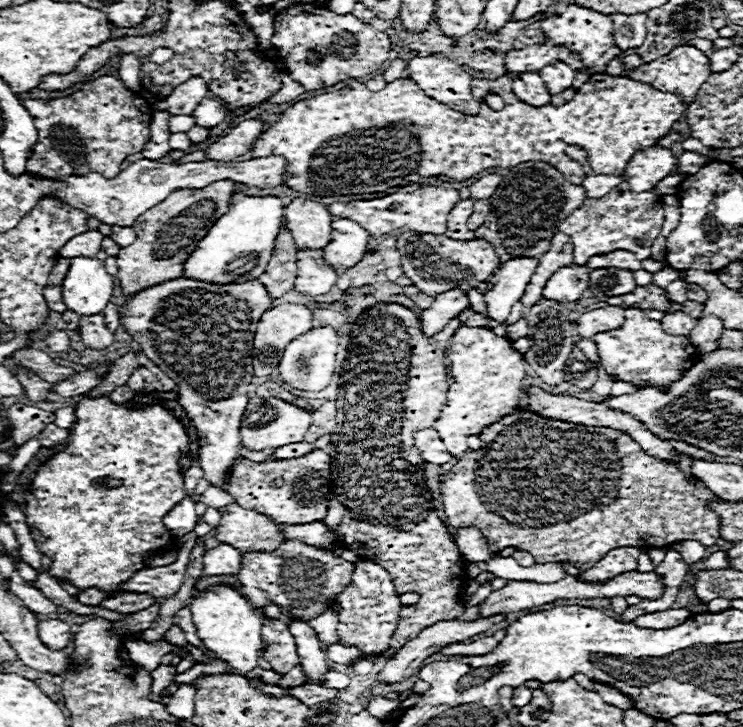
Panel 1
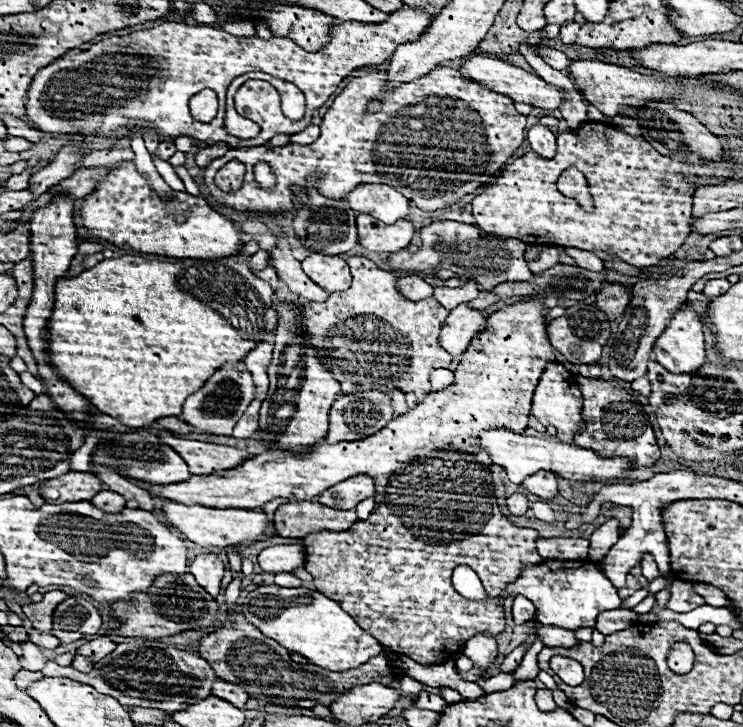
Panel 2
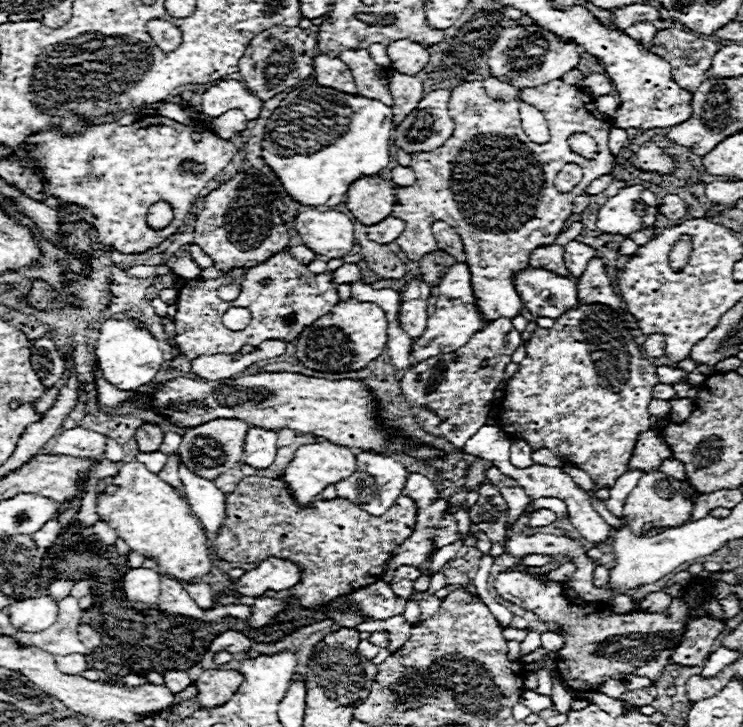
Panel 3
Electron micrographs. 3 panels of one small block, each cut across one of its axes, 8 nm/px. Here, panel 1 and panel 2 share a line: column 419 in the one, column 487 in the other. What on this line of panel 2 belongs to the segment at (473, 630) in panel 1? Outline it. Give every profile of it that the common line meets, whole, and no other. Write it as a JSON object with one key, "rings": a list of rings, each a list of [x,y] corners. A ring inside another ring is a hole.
{"rings":[[[474,636],[474,640],[464,644],[462,654],[468,656],[474,662],[474,666],[478,666],[480,670],[488,670],[490,664],[498,656],[496,638],[494,636]]]}

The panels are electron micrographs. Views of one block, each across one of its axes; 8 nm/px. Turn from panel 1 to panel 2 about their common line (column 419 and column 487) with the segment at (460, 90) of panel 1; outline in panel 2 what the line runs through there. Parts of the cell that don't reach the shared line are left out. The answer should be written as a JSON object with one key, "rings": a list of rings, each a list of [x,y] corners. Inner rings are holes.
{"rings":[[[474,54],[470,60],[464,60],[460,72],[464,76],[468,76],[470,80],[474,82],[480,82],[480,84],[486,84],[488,88],[494,88],[496,92],[502,92],[506,96],[510,96],[514,102],[526,102],[534,108],[544,108],[544,110],[558,110],[562,100],[564,100],[564,92],[554,86],[554,84],[548,84],[544,82],[540,76],[532,74],[532,72],[526,72],[518,66],[512,66],[504,60],[498,60],[498,58],[490,58],[490,56],[480,56],[480,54]]]}

